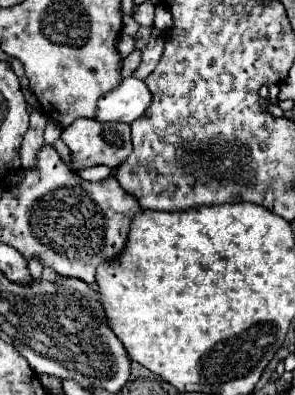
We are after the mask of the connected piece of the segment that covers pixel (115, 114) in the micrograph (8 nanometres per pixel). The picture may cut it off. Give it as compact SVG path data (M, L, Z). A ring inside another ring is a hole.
M125 78L115 92L99 98L99 108L95 118L99 122L127 122L145 116L153 102L153 94L147 84L139 78Z

